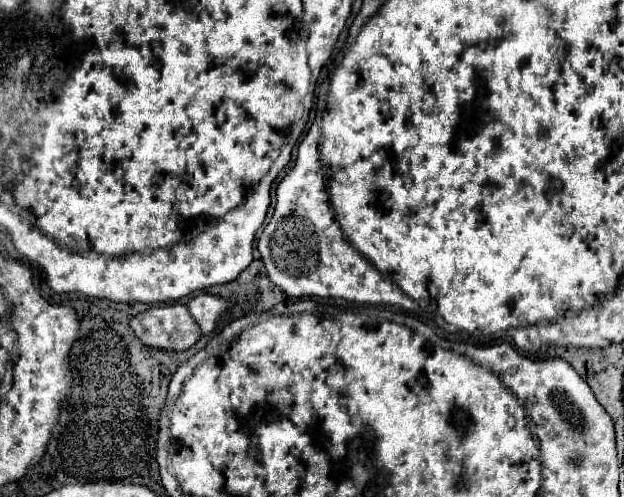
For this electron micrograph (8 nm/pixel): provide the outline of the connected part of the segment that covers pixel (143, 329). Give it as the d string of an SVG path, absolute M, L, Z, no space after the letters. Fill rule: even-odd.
M166 305L138 313L132 319L132 329L146 345L172 351L186 351L202 337L202 329L186 305Z

